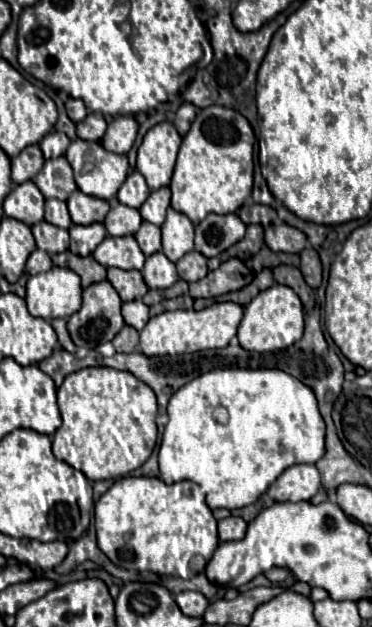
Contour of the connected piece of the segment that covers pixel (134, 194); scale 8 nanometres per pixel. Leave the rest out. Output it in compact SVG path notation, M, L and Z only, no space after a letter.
M133 169L127 175L127 179L123 181L123 185L117 193L117 199L129 207L141 207L141 203L147 199L147 195L149 195L149 187L145 183L145 177L137 169Z

